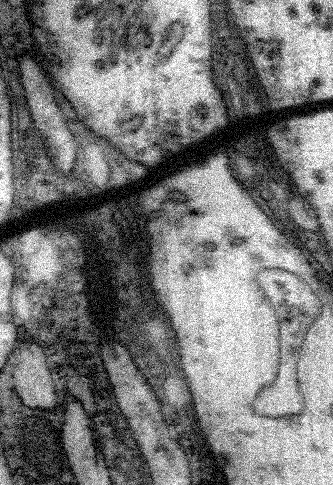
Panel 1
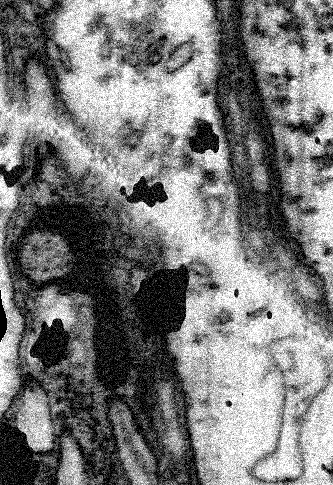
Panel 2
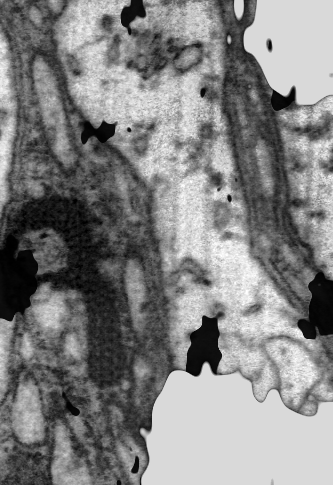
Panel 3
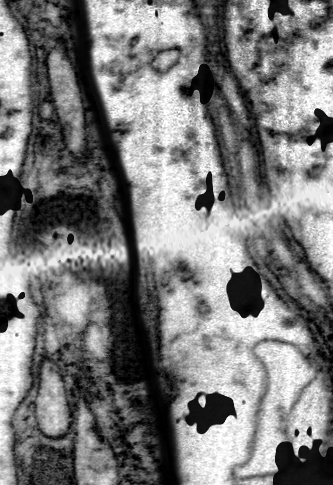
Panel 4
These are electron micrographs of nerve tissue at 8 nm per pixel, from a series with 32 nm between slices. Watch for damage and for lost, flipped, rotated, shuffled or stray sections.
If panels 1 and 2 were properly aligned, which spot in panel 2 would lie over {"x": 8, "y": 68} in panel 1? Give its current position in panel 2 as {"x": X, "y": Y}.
{"x": 14, "y": 79}

